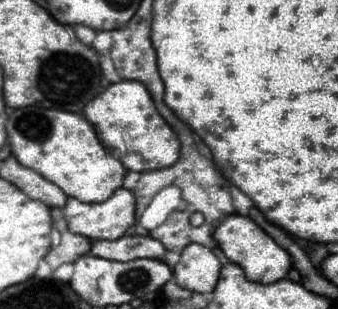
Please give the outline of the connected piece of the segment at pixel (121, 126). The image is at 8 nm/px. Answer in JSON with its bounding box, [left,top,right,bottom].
[83,81,179,171]

